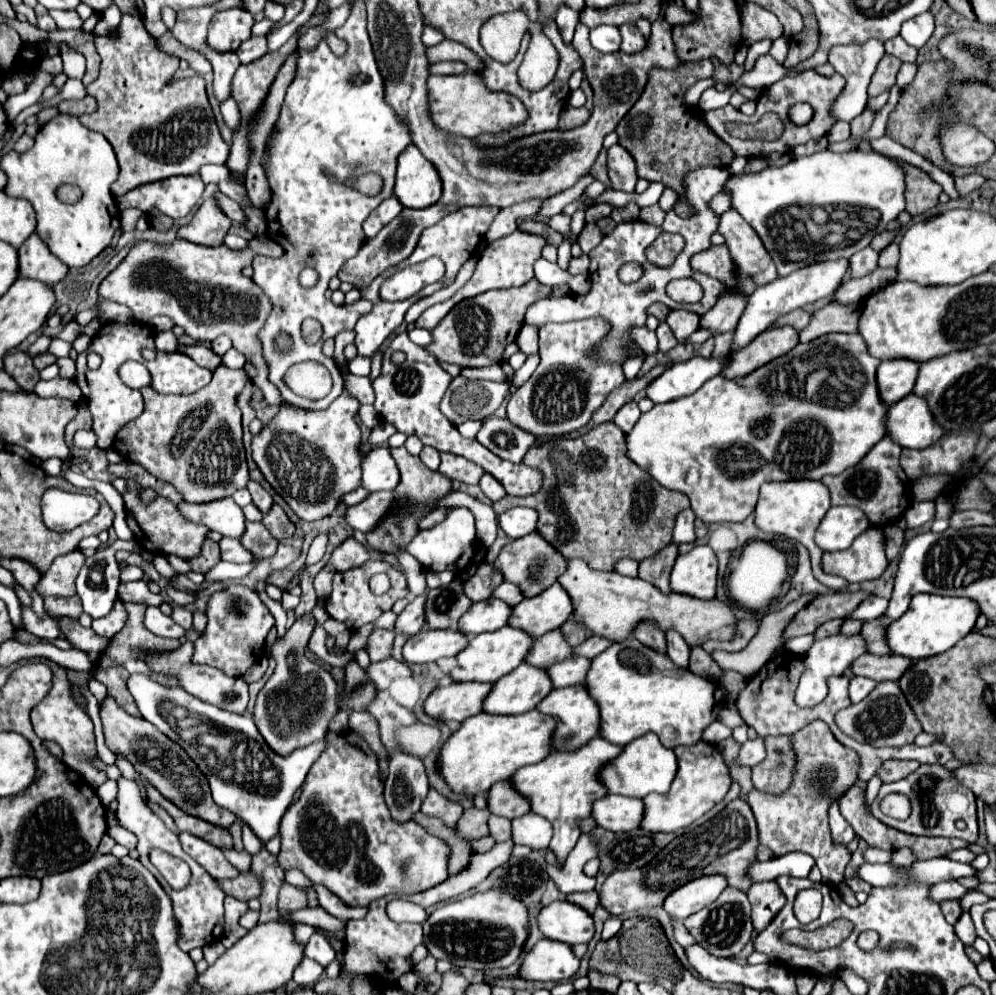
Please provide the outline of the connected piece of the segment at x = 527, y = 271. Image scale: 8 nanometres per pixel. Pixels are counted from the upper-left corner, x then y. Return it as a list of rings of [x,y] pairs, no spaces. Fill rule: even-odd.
[[[516,230],[500,240],[494,240],[490,244],[486,244],[486,248],[480,252],[480,258],[478,258],[478,264],[476,264],[476,270],[472,274],[472,278],[448,300],[440,302],[440,304],[434,304],[432,308],[428,308],[418,320],[416,320],[416,326],[418,328],[428,328],[432,330],[458,302],[466,300],[466,298],[472,298],[472,296],[478,296],[486,290],[494,290],[494,288],[510,288],[510,286],[522,286],[524,282],[528,282],[532,278],[532,264],[542,256],[542,248],[546,246],[546,238],[542,236],[534,236],[534,234],[526,234],[522,230]]]

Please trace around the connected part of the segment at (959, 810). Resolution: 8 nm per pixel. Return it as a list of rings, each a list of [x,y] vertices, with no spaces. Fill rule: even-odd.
[[[922,764],[916,772],[912,772],[910,776],[906,776],[904,780],[898,780],[894,784],[882,784],[878,798],[872,802],[870,806],[870,814],[874,818],[878,818],[880,822],[884,822],[886,826],[892,826],[900,832],[906,834],[916,834],[916,836],[946,836],[946,838],[962,838],[966,842],[976,842],[978,840],[978,820],[976,820],[976,796],[962,786],[956,776],[944,768],[942,764]],[[892,792],[900,792],[906,794],[912,802],[912,816],[910,820],[894,820],[888,818],[880,812],[878,804],[886,794]],[[956,820],[964,820],[966,822],[966,830],[958,830],[956,828]]]

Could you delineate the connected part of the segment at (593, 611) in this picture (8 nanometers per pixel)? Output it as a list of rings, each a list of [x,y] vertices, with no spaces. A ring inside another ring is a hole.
[[[580,558],[566,560],[566,570],[558,582],[574,600],[574,620],[582,620],[582,624],[586,624],[594,634],[606,636],[614,642],[626,640],[638,620],[654,620],[662,630],[676,628],[690,646],[702,644],[708,638],[732,640],[736,636],[738,618],[732,608],[718,598],[700,600],[678,592],[662,594],[654,584],[640,578],[628,578],[618,572],[594,572]]]

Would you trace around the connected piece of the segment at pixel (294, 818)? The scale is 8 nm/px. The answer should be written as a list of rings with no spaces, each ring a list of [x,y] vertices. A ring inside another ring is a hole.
[[[354,732],[330,734],[326,752],[312,764],[300,800],[286,812],[280,824],[282,850],[280,866],[300,868],[312,882],[324,884],[348,906],[366,906],[388,894],[418,894],[442,884],[448,876],[448,850],[436,836],[430,836],[420,824],[396,822],[390,818],[384,802],[384,784],[378,776],[378,760],[370,746]]]

